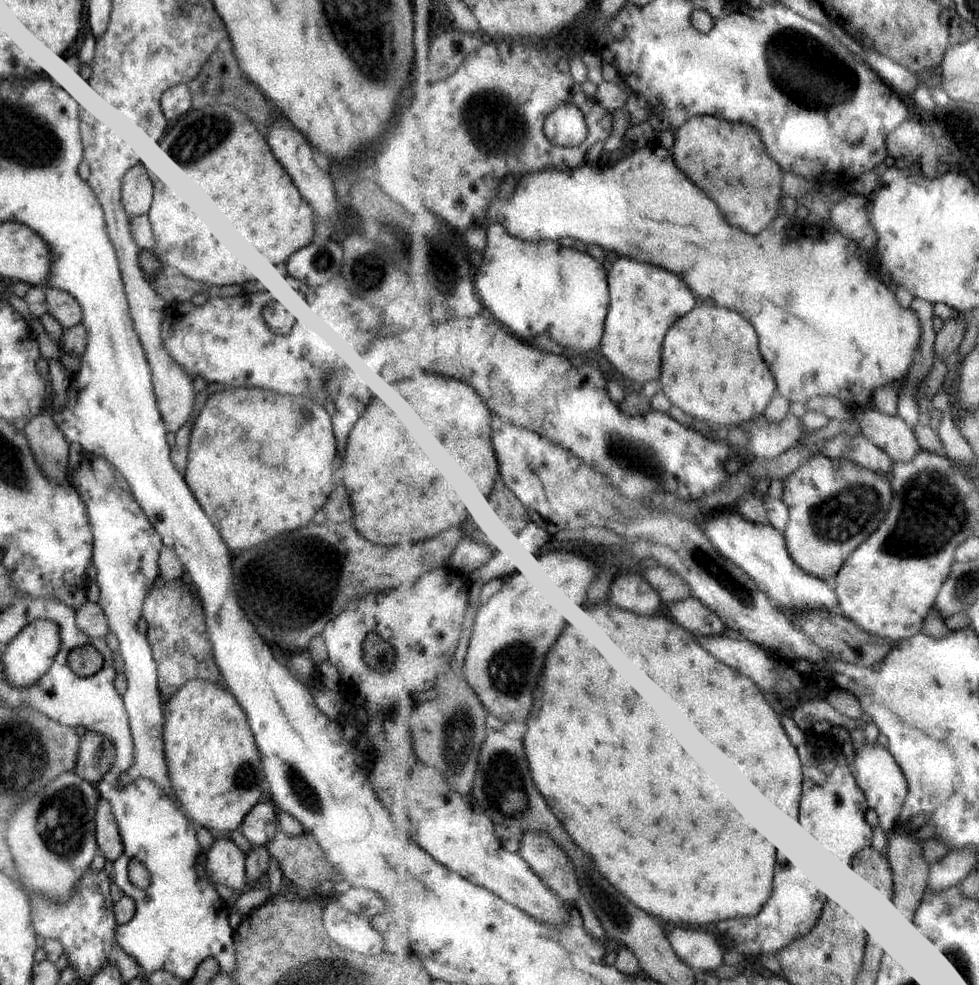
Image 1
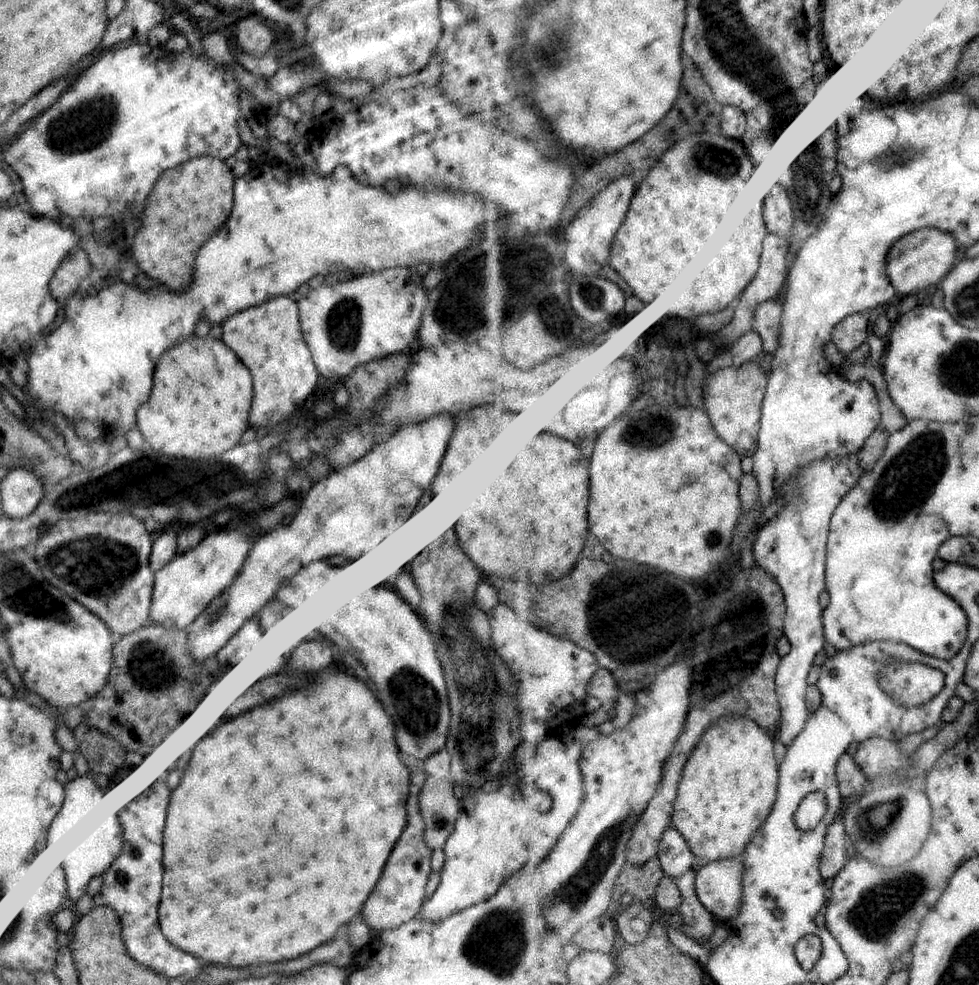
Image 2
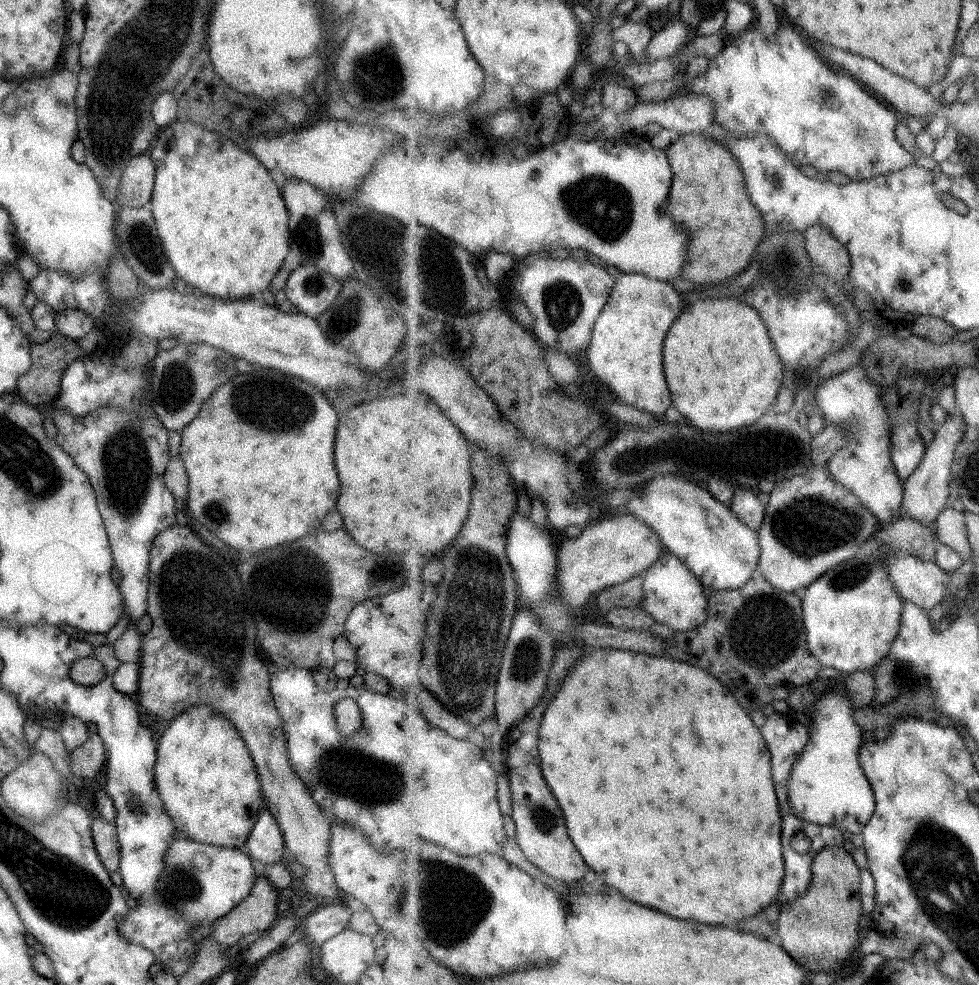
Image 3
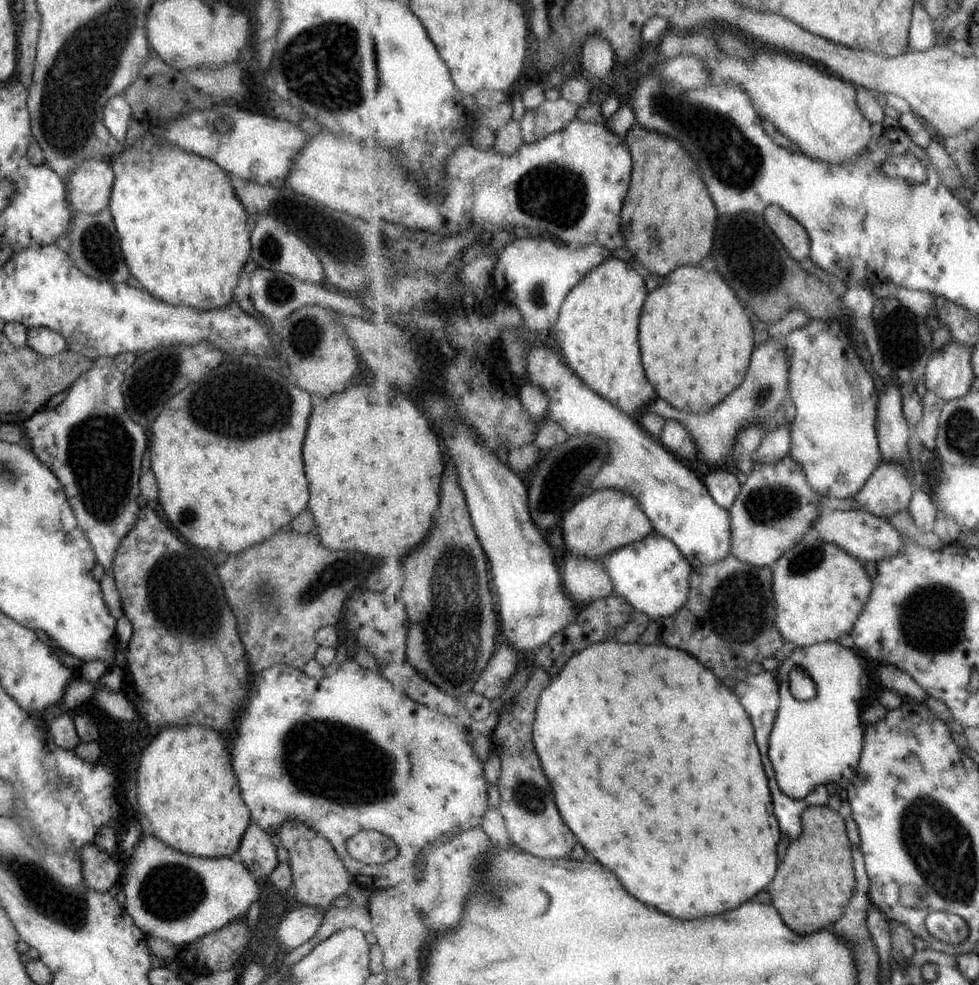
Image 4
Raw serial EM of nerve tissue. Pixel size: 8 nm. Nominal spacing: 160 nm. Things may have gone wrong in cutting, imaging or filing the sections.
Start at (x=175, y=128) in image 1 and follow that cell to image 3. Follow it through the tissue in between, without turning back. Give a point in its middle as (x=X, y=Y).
(x=222, y=223)

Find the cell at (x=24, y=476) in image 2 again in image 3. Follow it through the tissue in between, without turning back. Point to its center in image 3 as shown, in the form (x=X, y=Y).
(x=908, y=450)

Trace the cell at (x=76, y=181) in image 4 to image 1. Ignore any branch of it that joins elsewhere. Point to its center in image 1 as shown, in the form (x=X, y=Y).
(x=136, y=189)

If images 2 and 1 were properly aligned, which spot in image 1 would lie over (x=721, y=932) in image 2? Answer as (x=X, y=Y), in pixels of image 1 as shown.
(x=212, y=917)

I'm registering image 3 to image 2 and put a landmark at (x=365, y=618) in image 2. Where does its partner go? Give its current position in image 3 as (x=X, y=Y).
(x=571, y=573)

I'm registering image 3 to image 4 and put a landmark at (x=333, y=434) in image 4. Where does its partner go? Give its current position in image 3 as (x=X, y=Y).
(x=360, y=441)

